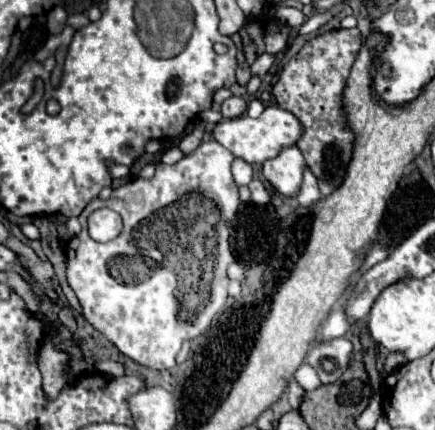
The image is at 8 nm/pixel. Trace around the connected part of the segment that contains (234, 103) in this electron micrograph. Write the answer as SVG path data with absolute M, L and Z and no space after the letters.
M230 97L222 103L222 117L224 119L240 117L244 111L246 111L246 101L242 97Z

